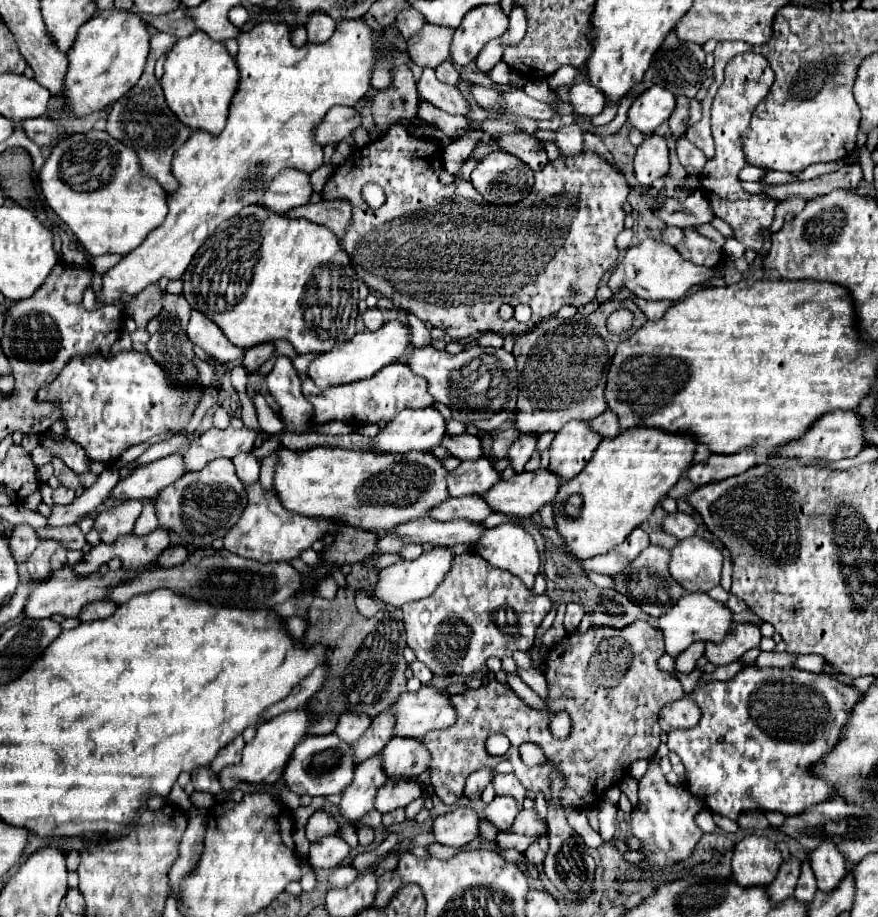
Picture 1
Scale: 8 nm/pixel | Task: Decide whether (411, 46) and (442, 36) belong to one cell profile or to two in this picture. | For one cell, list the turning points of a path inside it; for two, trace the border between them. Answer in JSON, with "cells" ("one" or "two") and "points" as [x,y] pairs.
{"cells":"one","points":[[426,44]]}

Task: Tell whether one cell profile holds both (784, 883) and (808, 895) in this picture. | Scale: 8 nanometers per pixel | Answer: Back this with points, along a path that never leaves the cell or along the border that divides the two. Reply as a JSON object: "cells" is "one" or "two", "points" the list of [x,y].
{"cells":"two","points":[[793,898],[794,891],[801,873],[801,863]]}

